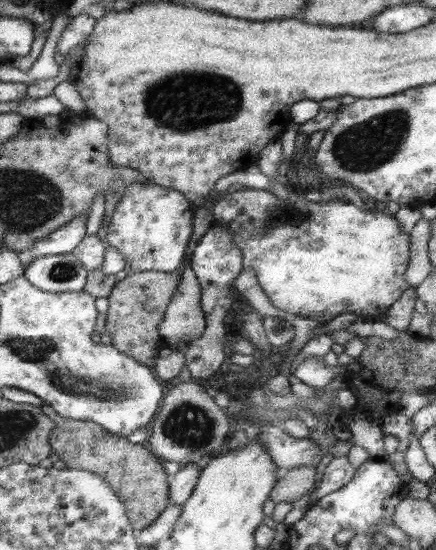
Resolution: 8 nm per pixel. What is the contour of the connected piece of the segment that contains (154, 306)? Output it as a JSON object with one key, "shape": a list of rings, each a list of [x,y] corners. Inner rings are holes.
{"shape":[[[204,206],[193,208],[193,224],[190,240],[187,242],[186,256],[180,268],[167,273],[160,271],[138,271],[128,273],[122,280],[116,281],[114,288],[108,294],[108,309],[105,318],[105,330],[111,338],[110,344],[116,350],[123,352],[128,357],[135,358],[144,366],[154,366],[158,356],[164,352],[159,336],[159,326],[164,318],[164,311],[172,301],[172,295],[182,280],[182,270],[191,261],[191,254],[200,237],[212,226],[213,216]]]}

